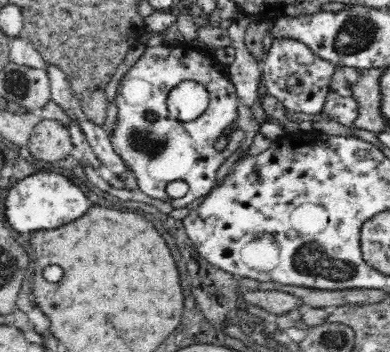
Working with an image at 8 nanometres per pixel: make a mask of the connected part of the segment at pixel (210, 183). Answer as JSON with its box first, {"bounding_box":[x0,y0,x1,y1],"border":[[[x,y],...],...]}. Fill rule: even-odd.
{"bounding_box":[109,42,245,208],"border":[[[187,42],[173,47],[165,44],[147,47],[118,84],[114,99],[118,113],[109,133],[112,147],[134,174],[138,188],[147,196],[165,201],[173,208],[183,208],[207,195],[217,184],[217,169],[239,148],[245,136],[244,130],[236,128],[239,124],[234,124],[238,117],[235,85],[231,79],[223,77],[217,63]],[[184,80],[203,84],[210,96],[207,110],[189,122],[171,120],[166,103],[169,92]],[[146,116],[153,124],[146,124]],[[221,138],[227,139],[227,144],[217,150],[215,145]],[[173,180],[187,182],[189,190],[185,196],[172,198],[167,195],[165,188]]]}

